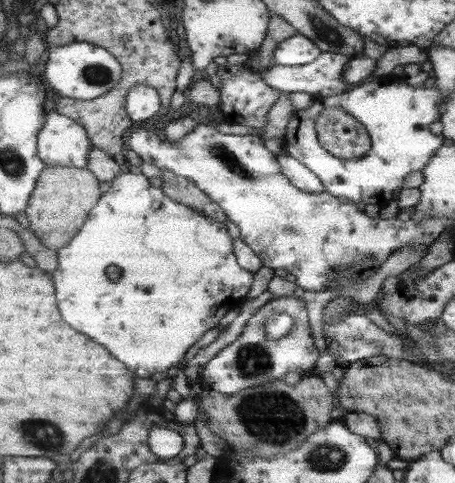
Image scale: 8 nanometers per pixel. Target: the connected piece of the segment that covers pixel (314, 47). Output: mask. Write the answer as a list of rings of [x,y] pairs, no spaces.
[[[299,33],[282,42],[276,50],[278,64],[284,66],[302,66],[316,62],[323,50],[311,38]]]

